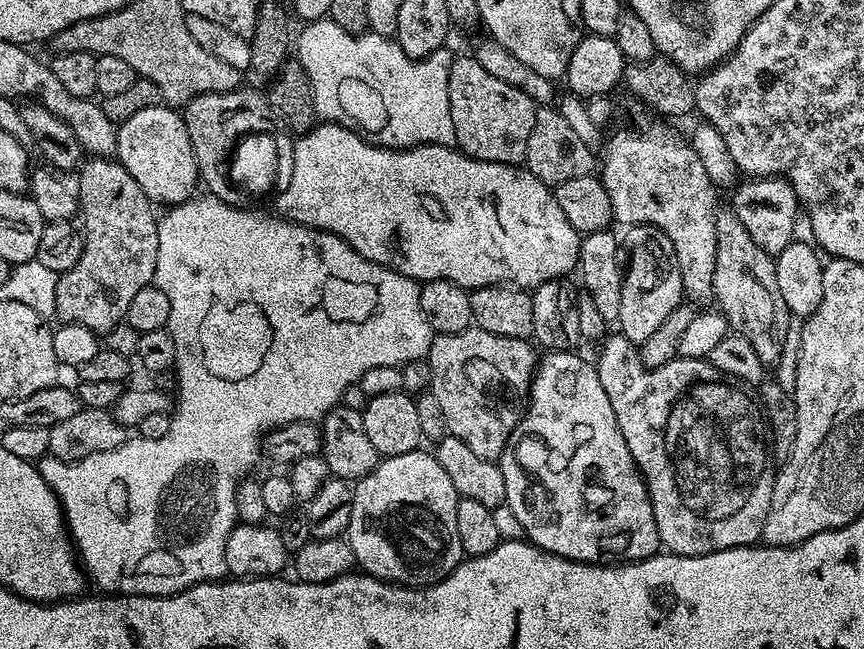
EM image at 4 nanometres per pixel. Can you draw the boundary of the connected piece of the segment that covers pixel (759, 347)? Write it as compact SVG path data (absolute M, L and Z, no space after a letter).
M724 206L716 213L716 225L718 226L718 254L714 264L714 282L712 283L712 295L719 311L724 313L728 320L729 329L737 336L744 336L750 346L754 346L754 351L758 353L758 358L765 366L775 366L782 356L783 346L786 343L786 334L794 326L794 317L791 310L786 306L786 298L782 298L782 293L778 290L778 278L776 277L776 262L772 255L754 238L750 238L746 226L738 222L738 218L733 214L731 207Z

